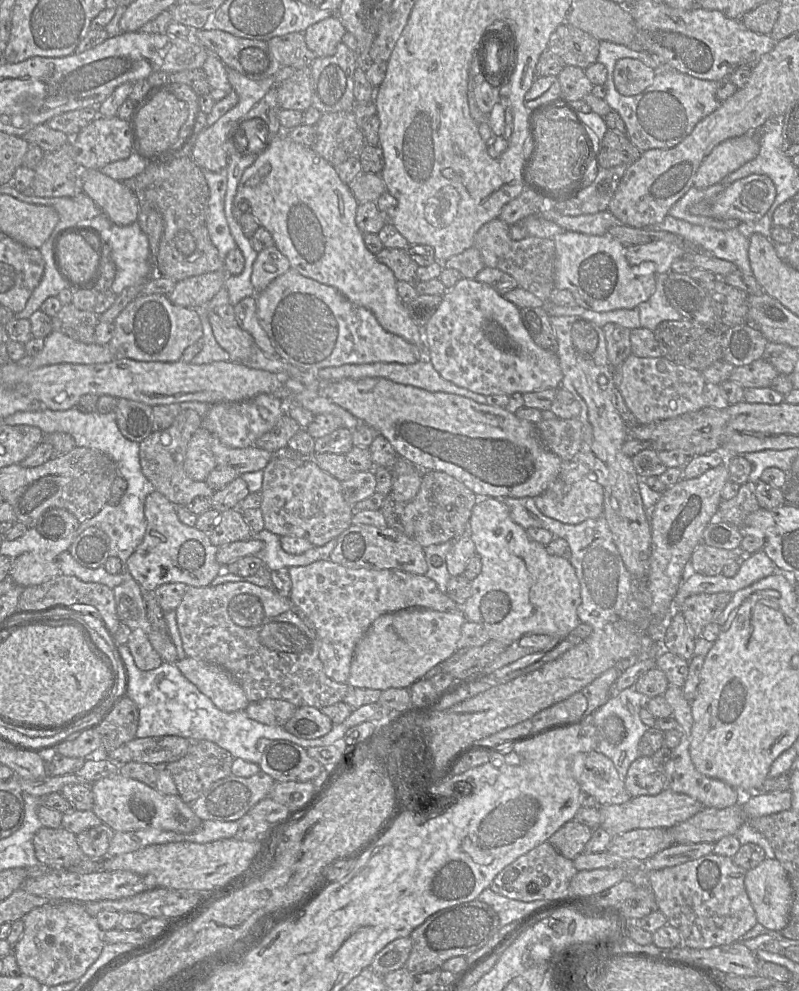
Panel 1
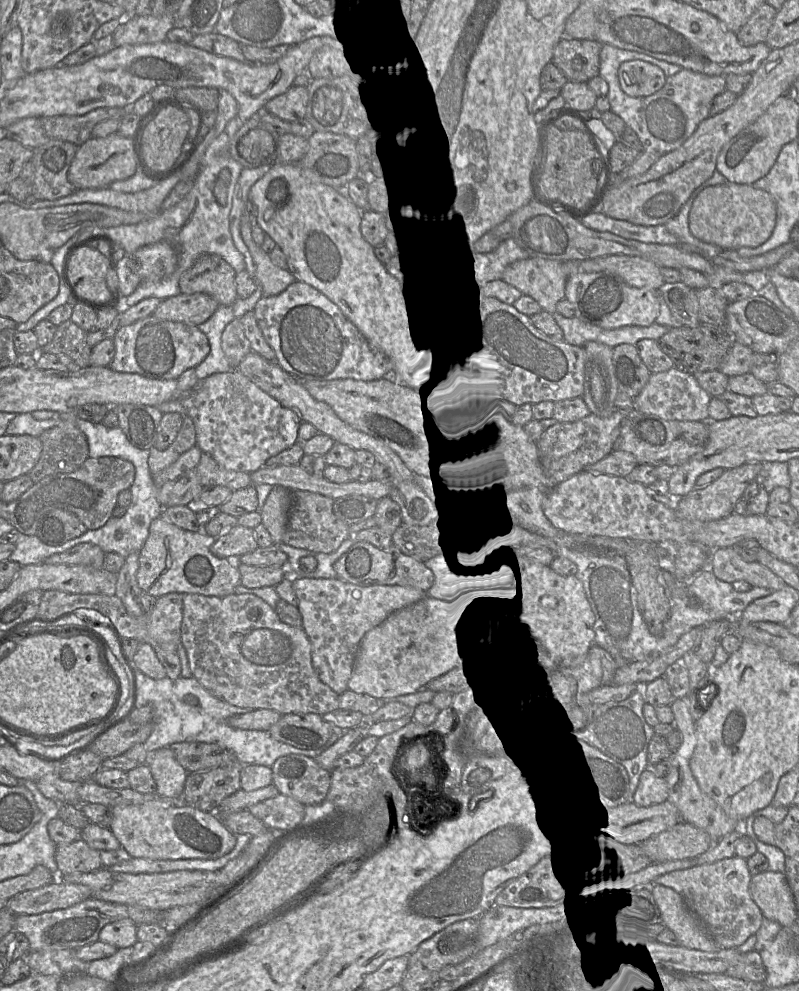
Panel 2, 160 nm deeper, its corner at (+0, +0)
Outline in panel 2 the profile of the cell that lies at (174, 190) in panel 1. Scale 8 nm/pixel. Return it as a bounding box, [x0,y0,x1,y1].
[179,254,238,307]

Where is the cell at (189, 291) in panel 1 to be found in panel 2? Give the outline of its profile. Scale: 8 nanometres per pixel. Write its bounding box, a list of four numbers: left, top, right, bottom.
[153,293,218,326]

